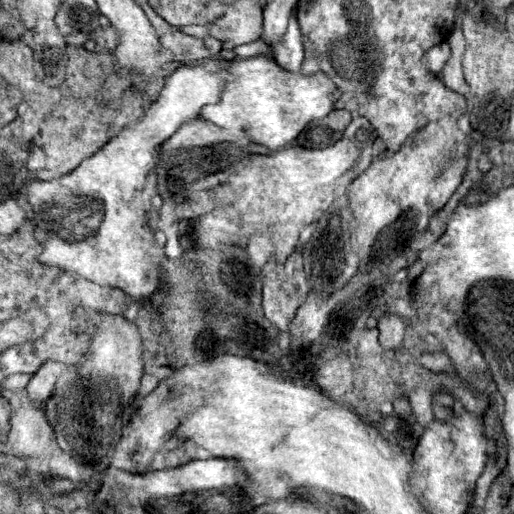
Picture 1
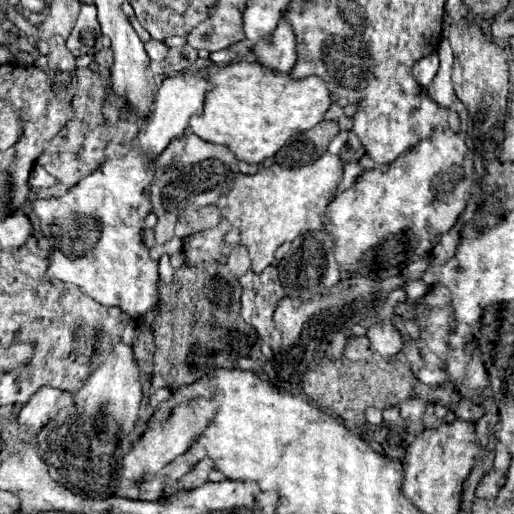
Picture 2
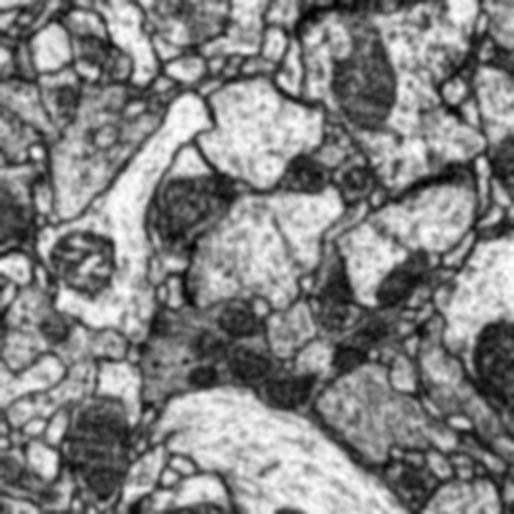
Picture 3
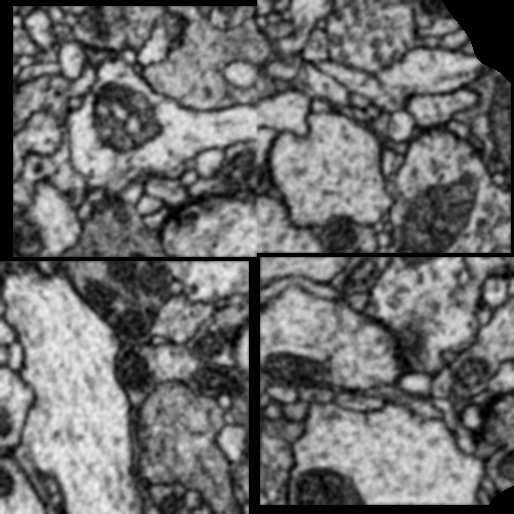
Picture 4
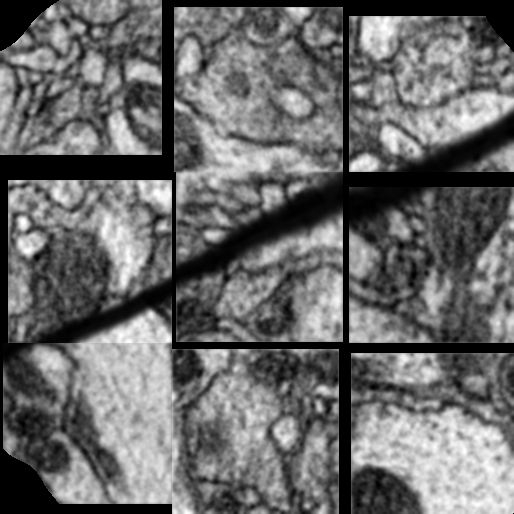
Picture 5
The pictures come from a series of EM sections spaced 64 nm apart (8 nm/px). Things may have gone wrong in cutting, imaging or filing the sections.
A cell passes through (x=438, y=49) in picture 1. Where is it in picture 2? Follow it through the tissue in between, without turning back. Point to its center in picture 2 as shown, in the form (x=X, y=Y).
(x=424, y=71)

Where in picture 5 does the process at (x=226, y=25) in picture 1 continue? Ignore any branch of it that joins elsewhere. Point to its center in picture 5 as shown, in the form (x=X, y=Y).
(x=477, y=115)

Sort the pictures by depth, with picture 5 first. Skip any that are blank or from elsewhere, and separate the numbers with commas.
5, 4, 3, 1, 2

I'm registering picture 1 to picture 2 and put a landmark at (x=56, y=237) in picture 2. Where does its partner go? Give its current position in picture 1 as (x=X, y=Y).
(x=56, y=221)

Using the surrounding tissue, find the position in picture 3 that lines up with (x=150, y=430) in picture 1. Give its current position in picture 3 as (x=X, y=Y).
(x=154, y=452)

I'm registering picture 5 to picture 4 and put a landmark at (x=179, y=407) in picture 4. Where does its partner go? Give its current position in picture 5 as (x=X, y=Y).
(x=236, y=401)

